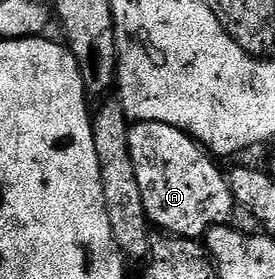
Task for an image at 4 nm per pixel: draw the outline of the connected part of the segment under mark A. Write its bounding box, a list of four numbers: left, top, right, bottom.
[129,121,235,239]

